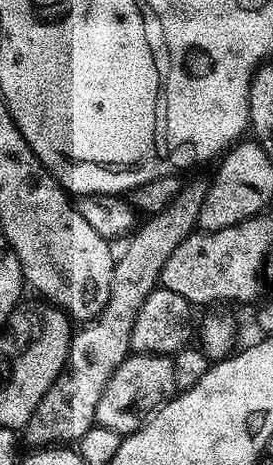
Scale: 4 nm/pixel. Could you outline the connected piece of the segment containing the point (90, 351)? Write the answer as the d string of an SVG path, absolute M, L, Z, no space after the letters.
M191 178L179 187L177 196L161 212L150 215L147 222L138 227L126 239L123 254L115 259L115 271L109 292L109 304L90 322L80 325L71 335L71 347L63 370L53 380L49 392L41 396L41 404L33 412L27 422L28 447L51 448L56 444L78 443L89 428L96 425L95 413L97 400L101 400L101 392L105 392L105 384L109 384L109 376L117 372L117 368L132 353L131 337L133 324L137 320L137 312L141 312L141 304L159 286L161 268L165 268L165 260L173 256L173 248L181 244L199 224L201 204L205 204L208 179Z

